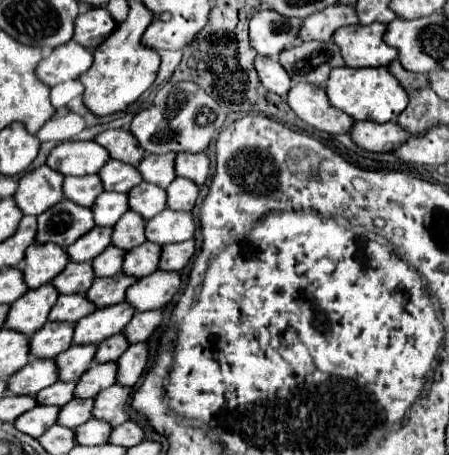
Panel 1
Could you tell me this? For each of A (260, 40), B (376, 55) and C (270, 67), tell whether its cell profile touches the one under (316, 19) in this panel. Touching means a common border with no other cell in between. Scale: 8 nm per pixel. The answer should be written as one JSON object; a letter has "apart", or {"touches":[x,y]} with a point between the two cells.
{"A":{"touches":[299,31]},"B":{"touches":[342,26]},"C":"apart"}

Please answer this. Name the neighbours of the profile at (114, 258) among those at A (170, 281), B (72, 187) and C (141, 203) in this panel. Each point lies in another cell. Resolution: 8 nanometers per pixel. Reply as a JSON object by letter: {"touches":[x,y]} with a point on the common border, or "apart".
{"A":"apart","B":"apart","C":"apart"}

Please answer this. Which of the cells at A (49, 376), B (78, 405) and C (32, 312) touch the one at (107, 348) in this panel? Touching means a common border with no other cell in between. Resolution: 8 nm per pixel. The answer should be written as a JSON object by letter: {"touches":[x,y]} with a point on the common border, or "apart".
{"A":"apart","B":"apart","C":"apart"}

